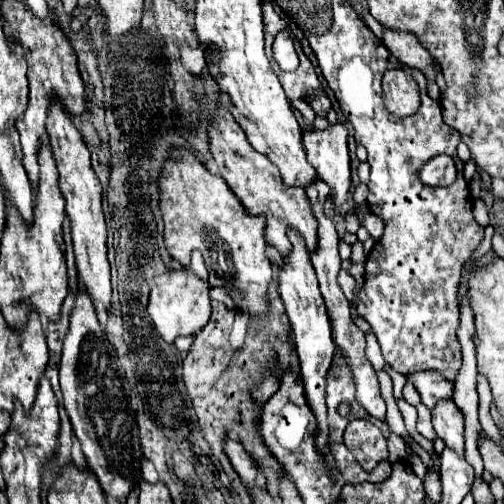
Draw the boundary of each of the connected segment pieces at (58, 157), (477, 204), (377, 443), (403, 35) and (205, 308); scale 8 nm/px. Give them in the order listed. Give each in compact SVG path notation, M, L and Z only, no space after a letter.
M51 106L51 114L47 114L47 132L53 148L53 158L59 170L59 188L65 196L65 210L71 220L73 232L73 248L79 280L85 284L89 296L101 302L105 308L111 304L111 280L109 280L109 262L107 262L107 226L101 210L101 182L91 168L91 154L83 142L81 132L73 126L71 118L59 110L59 106Z
M481 199L473 201L473 215L477 222L484 223L484 228L489 224L487 207Z
M351 420L343 432L343 442L365 470L369 470L365 464L377 464L387 456L387 442L369 420Z
M383 26L383 44L399 62L421 70L427 76L427 80L435 80L431 54L419 44L419 40L413 34Z
M199 252L191 254L191 262L187 268L169 270L163 276L155 276L149 294L149 316L161 338L165 342L173 342L177 336L187 336L199 332L209 316L211 316L211 300L209 300L209 286L207 286L207 268Z

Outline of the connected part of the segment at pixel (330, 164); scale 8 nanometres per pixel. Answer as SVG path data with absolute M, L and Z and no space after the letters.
M337 122L329 124L325 130L305 130L303 146L319 178L333 190L335 206L345 206L351 188L347 126Z

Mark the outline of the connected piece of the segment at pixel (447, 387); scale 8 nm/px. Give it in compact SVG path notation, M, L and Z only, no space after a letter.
M437 370L417 372L407 378L409 378L409 382L413 382L413 386L417 388L419 396L421 396L421 402L427 408L433 408L439 400L453 396L453 382L447 382L447 378L439 378Z

